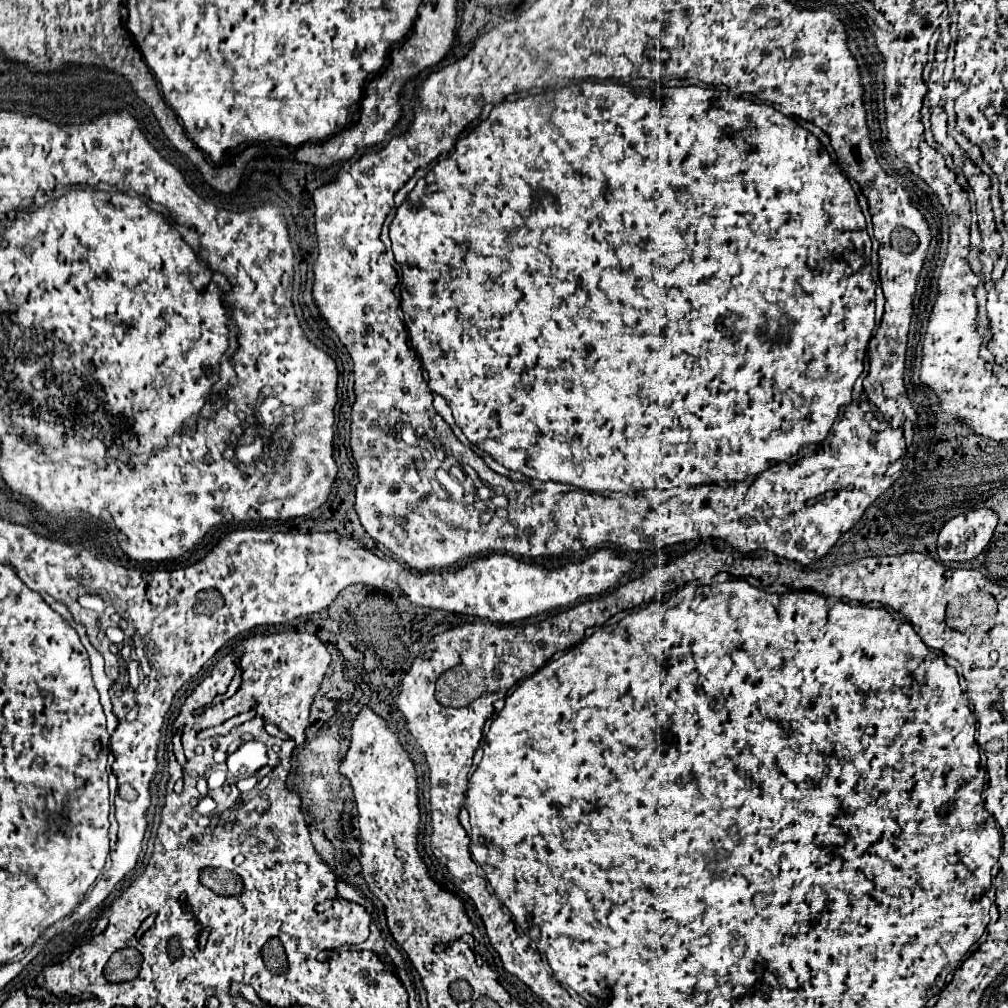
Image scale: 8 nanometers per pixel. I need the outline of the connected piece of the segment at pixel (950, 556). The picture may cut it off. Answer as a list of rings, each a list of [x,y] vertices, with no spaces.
[[[973,509],[949,519],[939,531],[937,555],[943,563],[975,559],[989,543],[997,527],[993,509]]]

